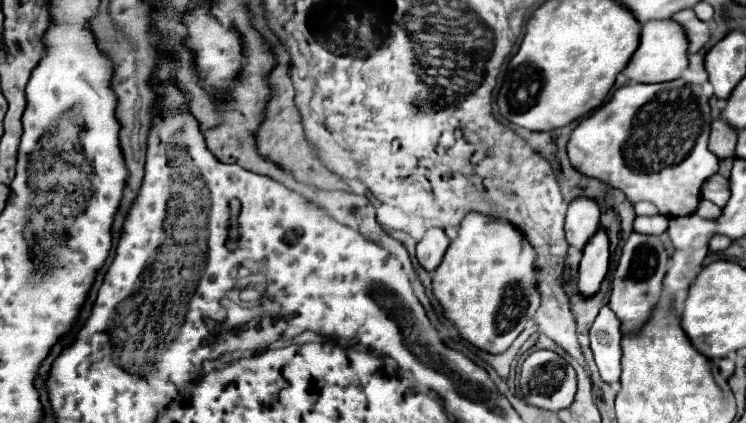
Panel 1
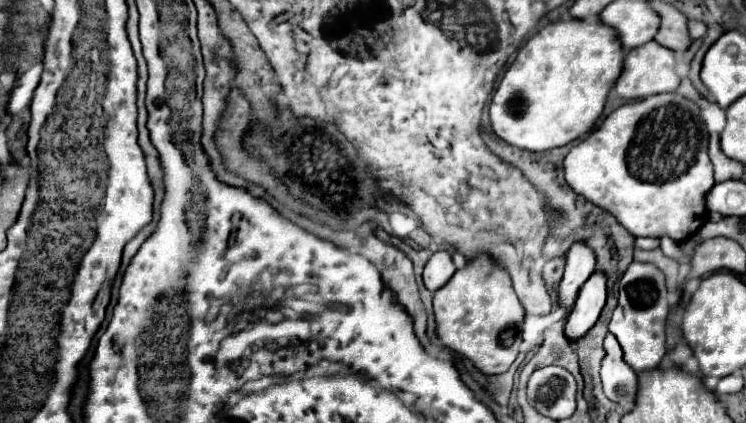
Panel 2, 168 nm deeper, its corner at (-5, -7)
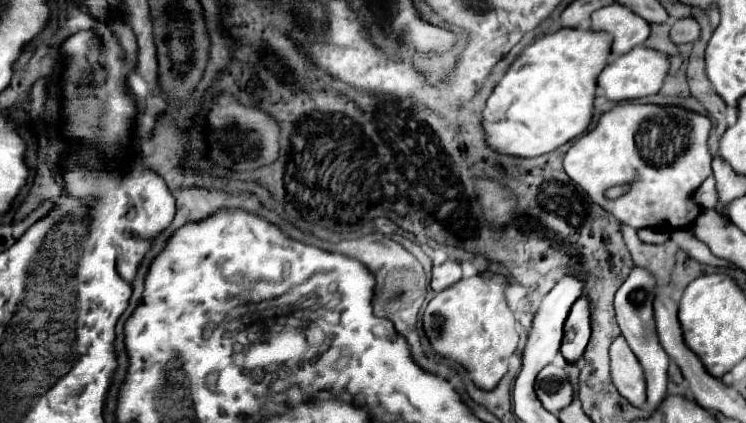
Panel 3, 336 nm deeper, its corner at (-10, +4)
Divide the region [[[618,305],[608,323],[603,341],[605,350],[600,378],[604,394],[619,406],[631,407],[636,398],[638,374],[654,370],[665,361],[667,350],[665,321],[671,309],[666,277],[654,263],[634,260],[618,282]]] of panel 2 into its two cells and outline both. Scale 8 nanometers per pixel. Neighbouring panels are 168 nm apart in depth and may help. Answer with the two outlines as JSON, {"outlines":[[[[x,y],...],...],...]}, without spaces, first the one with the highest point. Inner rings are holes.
{"outlines":[[[[634,260],[618,282],[618,305],[613,310],[608,323],[608,332],[615,335],[629,363],[637,374],[654,370],[665,361],[667,350],[665,321],[671,309],[671,297],[666,286],[666,277],[654,263]]],[[[607,332],[603,347],[605,355],[601,361],[600,378],[604,394],[619,406],[631,407],[636,398],[638,374],[625,362],[621,346],[611,332]]]]}

